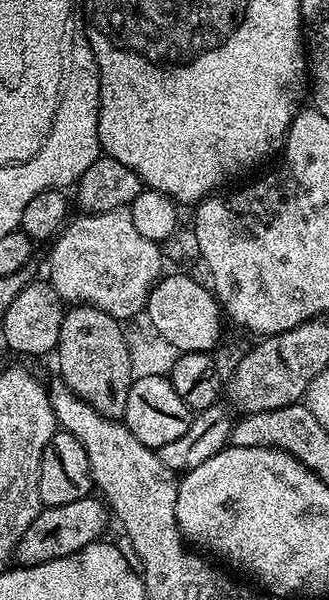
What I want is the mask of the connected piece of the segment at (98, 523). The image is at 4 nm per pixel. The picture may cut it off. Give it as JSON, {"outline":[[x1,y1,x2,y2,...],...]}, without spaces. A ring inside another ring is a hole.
{"outline":[[93,495,82,500,68,502,64,506,43,507,42,511,32,518,32,526,24,530,16,549,16,560,23,568,36,566,44,562,52,562,56,558,64,558,76,554,84,546,103,539,102,531,106,528,108,508,101,499,94,500]]}

